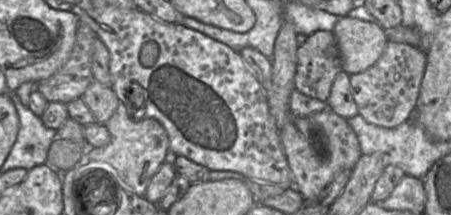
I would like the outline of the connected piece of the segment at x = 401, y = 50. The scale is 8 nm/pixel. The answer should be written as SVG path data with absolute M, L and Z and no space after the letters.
M388 41L379 60L369 69L350 75L350 86L359 114L371 124L392 128L415 117L427 52L418 46Z

